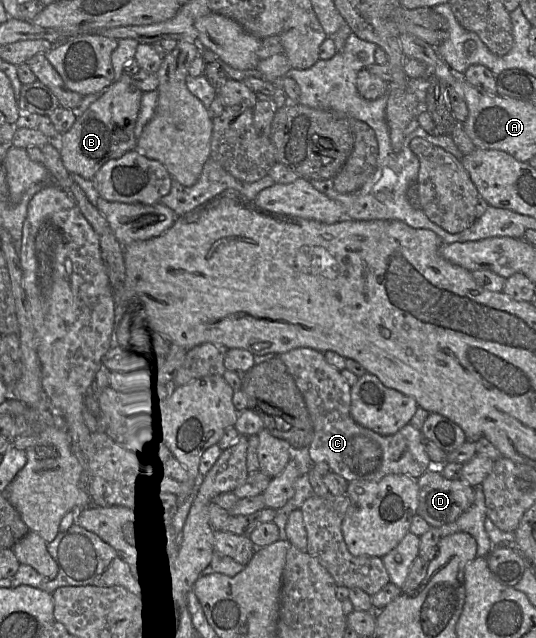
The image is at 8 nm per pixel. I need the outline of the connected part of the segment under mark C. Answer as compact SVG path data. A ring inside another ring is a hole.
M300 347L276 355L292 375L312 420L314 436L308 452L313 463L325 462L330 472L340 475L347 482L378 481L391 474L418 479L433 467L425 451L425 437L410 424L393 435L382 436L354 421L350 414L351 386L340 371L326 361L322 352Z

